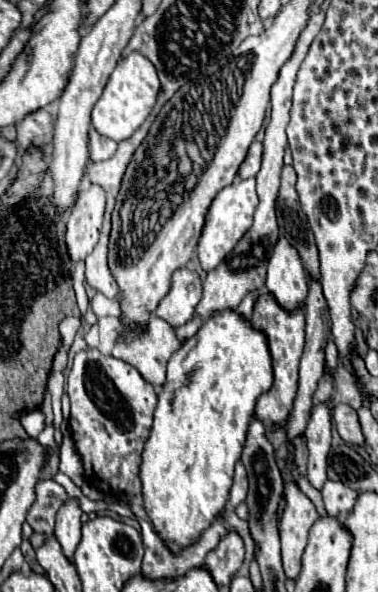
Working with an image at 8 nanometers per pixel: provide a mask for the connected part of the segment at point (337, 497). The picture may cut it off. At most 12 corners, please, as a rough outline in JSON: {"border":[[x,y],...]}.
{"border":[[341,481],[321,489],[327,513],[343,521],[359,493]]}

